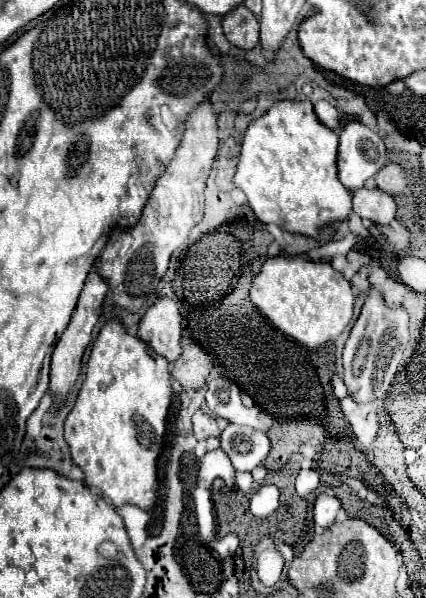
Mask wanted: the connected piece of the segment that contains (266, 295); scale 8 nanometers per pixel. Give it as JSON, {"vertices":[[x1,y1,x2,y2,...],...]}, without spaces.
{"vertices":[[270,257,254,277,250,287,252,303,284,335,308,349,316,349,336,339,352,319,352,285,328,261,310,261,306,257]]}

